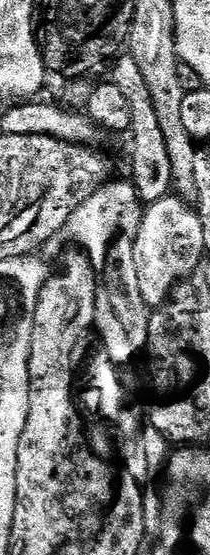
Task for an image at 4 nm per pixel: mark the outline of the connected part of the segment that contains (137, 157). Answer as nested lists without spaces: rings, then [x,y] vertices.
[[[122,55],[113,62],[109,80],[116,87],[120,87],[124,100],[130,108],[130,133],[134,137],[134,146],[130,149],[130,169],[134,172],[132,184],[138,193],[139,201],[149,203],[171,196],[172,162],[168,155],[168,146],[164,143],[164,134],[160,131],[160,122],[156,119],[156,107],[152,103],[152,95],[148,92],[148,82],[140,72],[136,59],[129,55]]]

